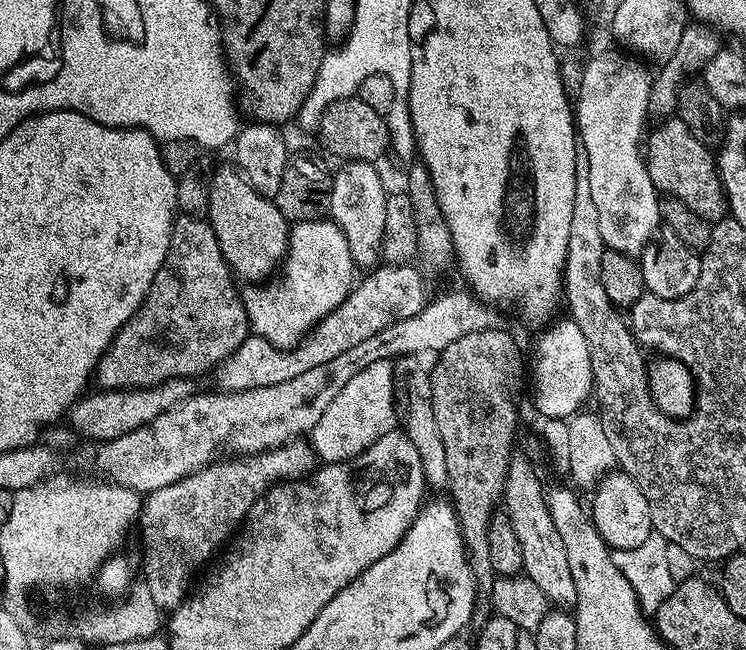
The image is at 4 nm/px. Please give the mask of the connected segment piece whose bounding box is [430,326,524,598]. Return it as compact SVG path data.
M497 326L456 338L438 353L435 360L436 365L430 368L432 405L434 418L438 418L438 431L442 433L442 442L446 446L446 492L449 492L447 495L456 510L468 565L476 579L476 591L481 597L488 598L492 594L494 573L490 566L490 541L486 534L490 534L490 522L501 503L508 475L509 464L504 460L504 428L510 428L510 412L518 412L516 399L520 396L520 379L524 376L520 348L504 326Z

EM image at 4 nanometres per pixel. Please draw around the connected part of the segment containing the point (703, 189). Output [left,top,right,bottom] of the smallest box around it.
[646,118,729,222]

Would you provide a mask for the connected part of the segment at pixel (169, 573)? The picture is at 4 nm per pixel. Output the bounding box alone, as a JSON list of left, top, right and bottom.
[138,439,318,610]

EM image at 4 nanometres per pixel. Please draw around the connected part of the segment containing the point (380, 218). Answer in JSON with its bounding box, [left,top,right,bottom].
[330,160,389,270]

